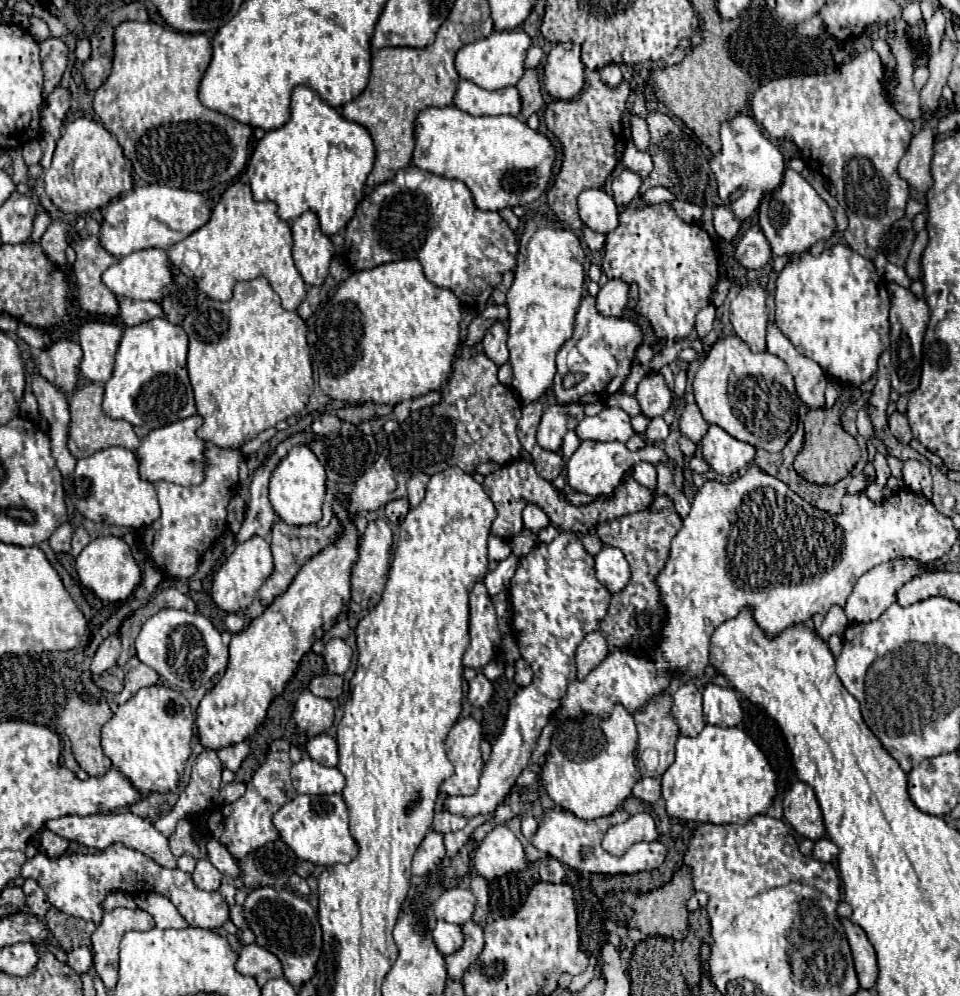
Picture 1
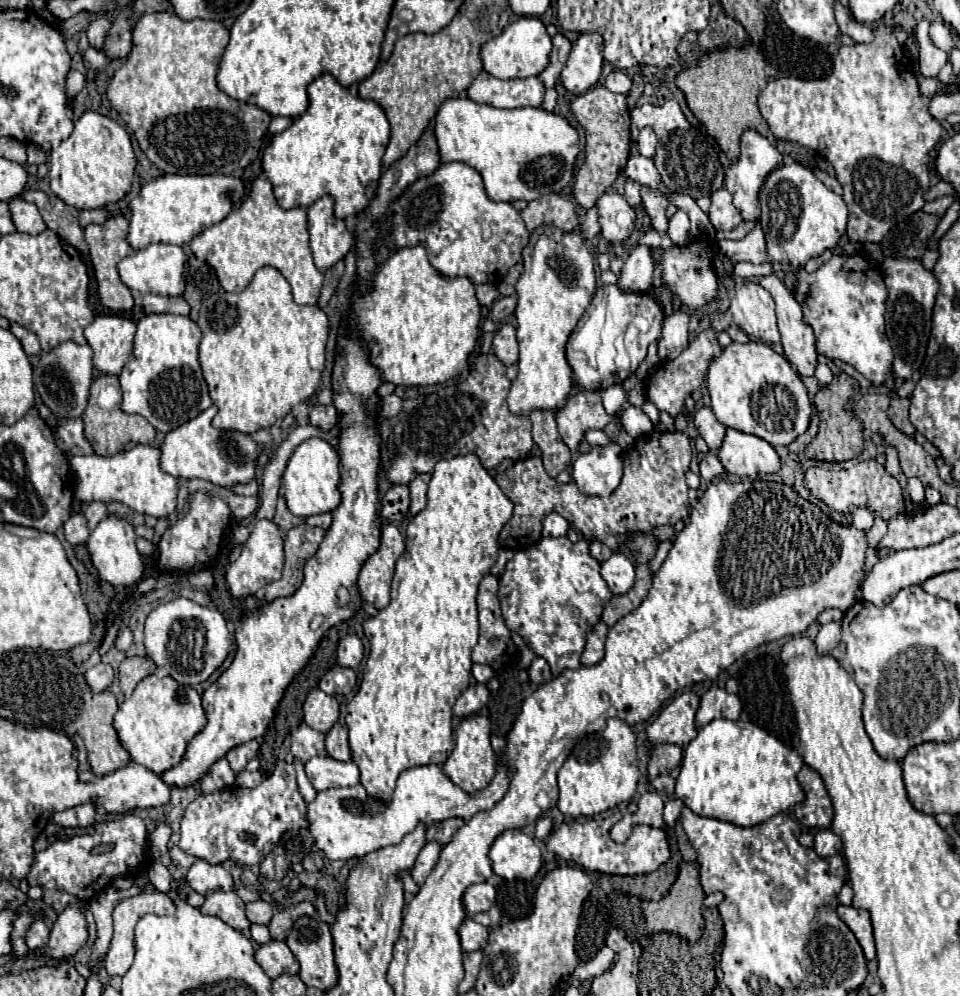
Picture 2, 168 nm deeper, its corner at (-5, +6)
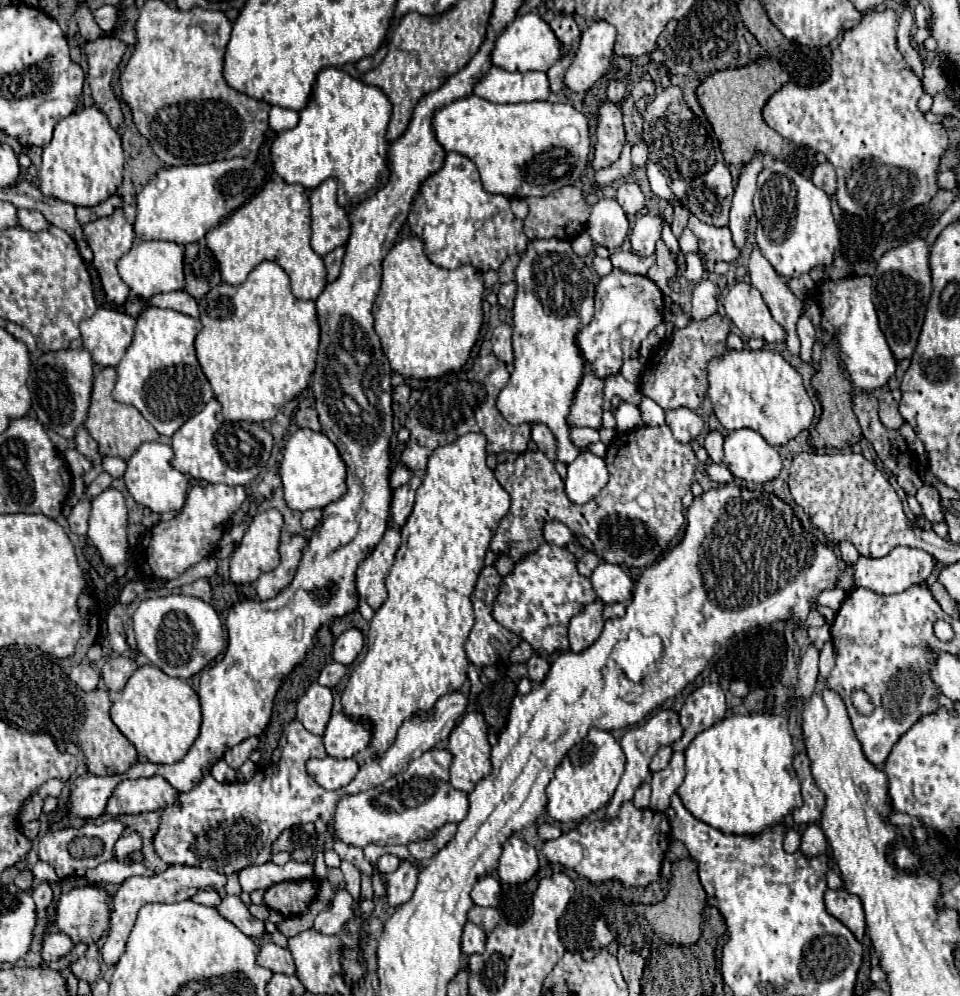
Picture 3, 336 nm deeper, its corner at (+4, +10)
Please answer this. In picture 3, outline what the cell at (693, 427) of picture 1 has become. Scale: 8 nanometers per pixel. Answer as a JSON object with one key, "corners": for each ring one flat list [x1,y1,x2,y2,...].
{"corners":[[710,429,706,433,706,437,704,437,704,447,706,447,708,455,710,455,710,461,714,461,714,463,722,461,722,441,724,441,724,437,716,429]]}

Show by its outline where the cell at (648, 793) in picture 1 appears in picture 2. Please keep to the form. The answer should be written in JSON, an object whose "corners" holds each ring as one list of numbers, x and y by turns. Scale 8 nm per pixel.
{"corners":[[661,775,661,777,657,777,653,781,653,787,657,791,669,791,669,797,673,797,673,793,675,793,675,779,671,775]]}

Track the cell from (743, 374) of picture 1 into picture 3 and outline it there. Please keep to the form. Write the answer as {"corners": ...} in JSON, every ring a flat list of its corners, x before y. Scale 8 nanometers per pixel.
{"corners":[[728,349,722,357,708,361,706,369,710,385,708,397,714,415,726,431,748,427,758,431,772,447,778,447,810,427,814,405,802,385,802,377,780,353,768,349]]}

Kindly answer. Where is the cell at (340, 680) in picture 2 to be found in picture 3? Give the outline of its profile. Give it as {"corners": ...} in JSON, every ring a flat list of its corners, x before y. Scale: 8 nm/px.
{"corners":[[330,663,320,671,318,683,324,687,336,687,340,683,340,679,346,675,346,667,340,663]]}

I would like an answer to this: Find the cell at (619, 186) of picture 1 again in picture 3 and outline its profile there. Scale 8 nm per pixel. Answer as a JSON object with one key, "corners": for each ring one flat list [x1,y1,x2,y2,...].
{"corners":[[628,181,628,183,624,183,624,185,618,187,616,201,622,205,622,209,628,215,636,215,644,207,644,195,642,195,640,187,636,183,632,183,632,181]]}

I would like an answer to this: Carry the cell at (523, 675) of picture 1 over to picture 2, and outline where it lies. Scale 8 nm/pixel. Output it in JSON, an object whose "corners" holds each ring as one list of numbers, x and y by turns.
{"corners":[[537,657,531,663,531,667,529,667,529,679,535,685,543,685,543,683,549,683,553,679,553,675,549,671,549,665,547,665,547,661,543,657]]}

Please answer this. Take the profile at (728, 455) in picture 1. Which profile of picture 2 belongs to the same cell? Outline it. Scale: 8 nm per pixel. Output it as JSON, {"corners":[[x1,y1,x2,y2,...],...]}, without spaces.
{"corners":[[727,429,727,437,719,449,719,461,727,473,739,477,757,477,781,469,781,459,767,441,735,429]]}

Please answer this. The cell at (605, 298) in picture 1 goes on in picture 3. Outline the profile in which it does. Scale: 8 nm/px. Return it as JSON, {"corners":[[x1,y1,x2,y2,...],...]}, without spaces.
{"corners":[[640,215,630,233,632,253,638,257,648,257,654,253,654,243,660,239,664,219,660,215]]}

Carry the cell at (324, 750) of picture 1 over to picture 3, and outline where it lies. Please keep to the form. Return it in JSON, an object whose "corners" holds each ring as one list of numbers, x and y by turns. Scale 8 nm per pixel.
{"corners":[[344,713,332,715,324,731,324,747,330,757,348,759,368,749,370,725,354,723]]}

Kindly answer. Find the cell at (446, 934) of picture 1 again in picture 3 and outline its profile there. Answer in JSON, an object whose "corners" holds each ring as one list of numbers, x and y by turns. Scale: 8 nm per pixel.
{"corners":[[468,921,462,933,462,953,464,955,482,953,484,947,486,947,486,933,480,927,476,927,472,921]]}

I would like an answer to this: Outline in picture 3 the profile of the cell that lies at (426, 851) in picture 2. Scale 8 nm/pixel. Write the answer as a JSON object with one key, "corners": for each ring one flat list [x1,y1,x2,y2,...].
{"corners":[[402,859,400,867,386,875,386,879,388,879,388,887,386,889,388,889,390,905,394,905,394,907,402,905,402,903,406,903,412,897,418,873,420,873,420,869,416,867,416,863]]}

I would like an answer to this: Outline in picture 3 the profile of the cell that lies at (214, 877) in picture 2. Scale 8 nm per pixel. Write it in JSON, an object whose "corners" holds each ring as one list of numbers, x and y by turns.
{"corners":[[172,865,166,871,154,875,154,877,130,877,126,879,118,891,112,897,112,913,110,913,110,933,100,949,100,955,104,959,104,963,116,965,118,959,124,953,124,945,126,939,134,927,136,921,136,913,142,905,146,903,176,903,176,901,184,901,190,899,194,893,202,891,202,889,214,889,218,893,224,893,224,883,226,877,216,873,214,869,202,869,202,867,190,867,190,865]]}

